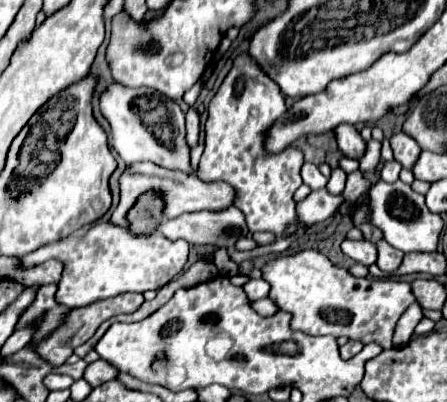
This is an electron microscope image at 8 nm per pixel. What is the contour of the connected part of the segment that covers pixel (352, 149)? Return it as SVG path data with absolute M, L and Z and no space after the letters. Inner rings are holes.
M349 124L337 126L337 128L335 128L335 134L337 134L339 150L341 150L345 156L359 160L359 158L365 154L367 142L361 138L361 134L359 134L353 126L349 126Z

